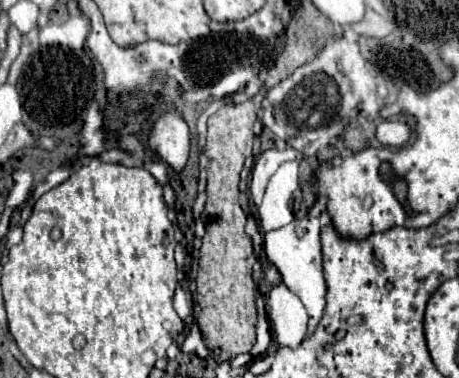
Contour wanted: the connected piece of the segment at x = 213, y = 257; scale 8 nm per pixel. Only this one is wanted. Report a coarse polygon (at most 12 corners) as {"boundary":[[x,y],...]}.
{"boundary":[[253,101],[209,117],[197,323],[223,359],[255,345],[239,173]]}

